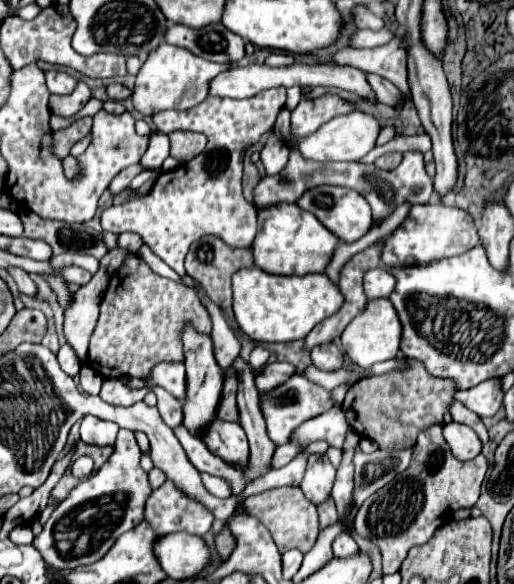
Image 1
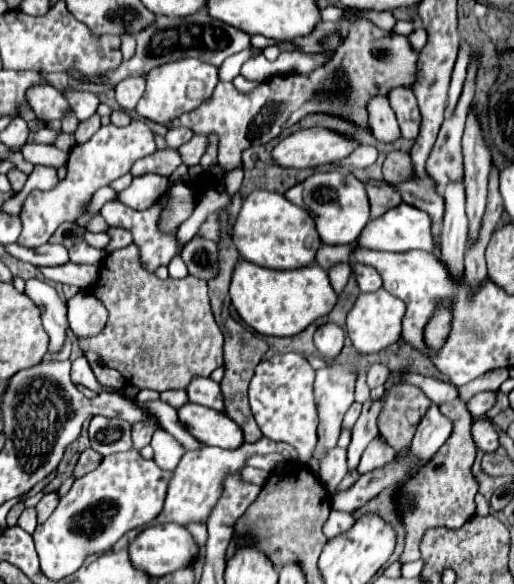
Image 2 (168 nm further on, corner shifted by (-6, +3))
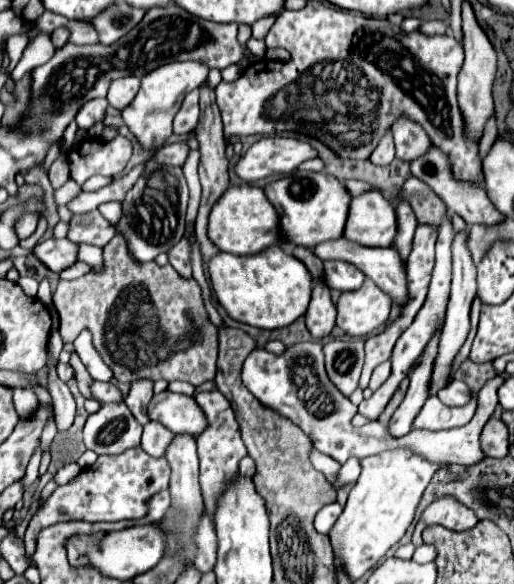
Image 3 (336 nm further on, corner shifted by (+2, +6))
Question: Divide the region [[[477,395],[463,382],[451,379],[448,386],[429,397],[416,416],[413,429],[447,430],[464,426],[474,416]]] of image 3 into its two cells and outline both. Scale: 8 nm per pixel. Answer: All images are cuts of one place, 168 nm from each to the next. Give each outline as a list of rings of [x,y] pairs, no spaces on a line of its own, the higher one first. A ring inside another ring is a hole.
[[[452,378],[448,386],[437,392],[437,397],[445,406],[458,407],[469,402],[472,391],[463,380]]]
[[[471,393],[469,402],[458,407],[442,404],[437,396],[429,397],[416,416],[413,429],[447,430],[464,426],[474,416],[477,395]]]

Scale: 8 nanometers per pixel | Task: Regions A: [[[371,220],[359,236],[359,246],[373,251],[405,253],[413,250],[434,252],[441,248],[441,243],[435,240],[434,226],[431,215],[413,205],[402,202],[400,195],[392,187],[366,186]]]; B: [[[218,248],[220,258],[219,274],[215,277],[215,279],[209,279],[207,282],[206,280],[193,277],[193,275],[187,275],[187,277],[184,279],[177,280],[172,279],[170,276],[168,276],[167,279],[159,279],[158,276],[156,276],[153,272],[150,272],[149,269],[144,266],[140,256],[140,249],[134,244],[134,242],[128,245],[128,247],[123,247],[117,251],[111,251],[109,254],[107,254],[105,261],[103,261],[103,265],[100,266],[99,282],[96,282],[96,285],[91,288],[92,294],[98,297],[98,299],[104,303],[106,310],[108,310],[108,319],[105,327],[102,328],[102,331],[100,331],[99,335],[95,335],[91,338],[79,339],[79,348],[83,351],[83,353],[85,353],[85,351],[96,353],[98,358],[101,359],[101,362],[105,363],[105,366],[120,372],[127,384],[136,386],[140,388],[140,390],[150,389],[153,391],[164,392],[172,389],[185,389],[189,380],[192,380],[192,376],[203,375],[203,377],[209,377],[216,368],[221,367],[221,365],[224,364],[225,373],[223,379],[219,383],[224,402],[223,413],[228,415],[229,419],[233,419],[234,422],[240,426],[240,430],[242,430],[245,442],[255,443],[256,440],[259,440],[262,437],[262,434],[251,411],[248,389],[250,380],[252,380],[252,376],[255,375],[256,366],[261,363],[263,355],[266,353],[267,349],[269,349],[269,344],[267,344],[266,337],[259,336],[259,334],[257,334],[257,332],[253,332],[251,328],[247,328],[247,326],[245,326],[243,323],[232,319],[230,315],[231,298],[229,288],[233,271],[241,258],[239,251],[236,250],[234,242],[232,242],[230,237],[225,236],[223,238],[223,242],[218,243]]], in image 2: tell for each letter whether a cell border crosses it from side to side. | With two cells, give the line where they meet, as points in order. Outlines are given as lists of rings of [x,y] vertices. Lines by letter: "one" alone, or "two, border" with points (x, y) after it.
A: two, border (403, 202), (387, 210), (371, 220)
B: two, border (207, 282), (206, 292), (213, 317), (223, 337), (223, 363)

